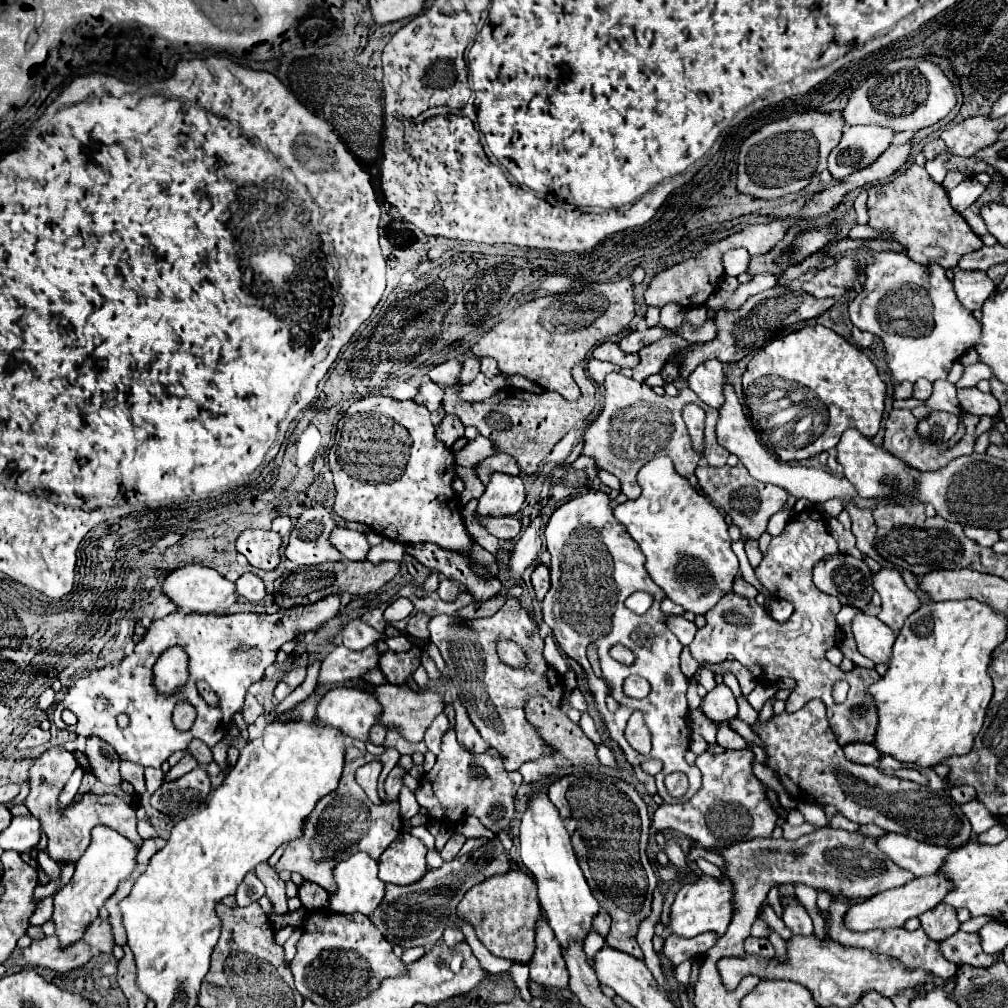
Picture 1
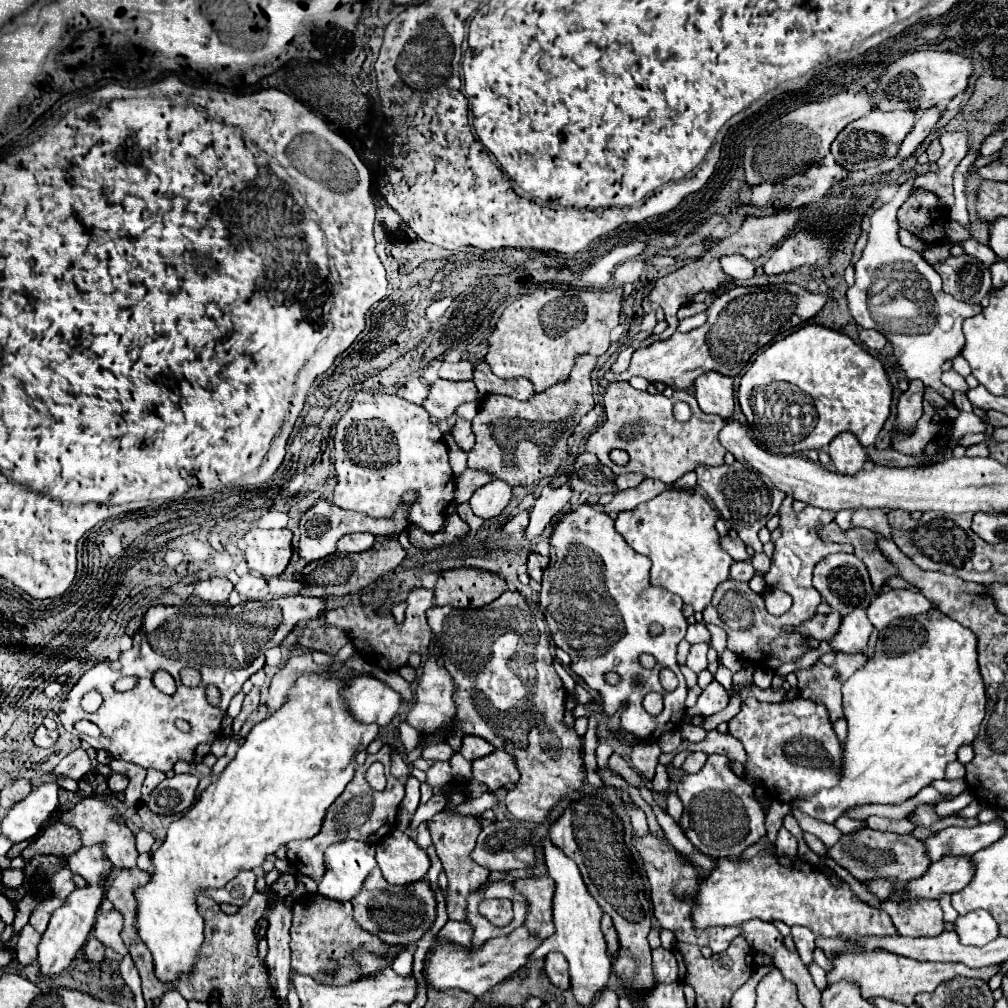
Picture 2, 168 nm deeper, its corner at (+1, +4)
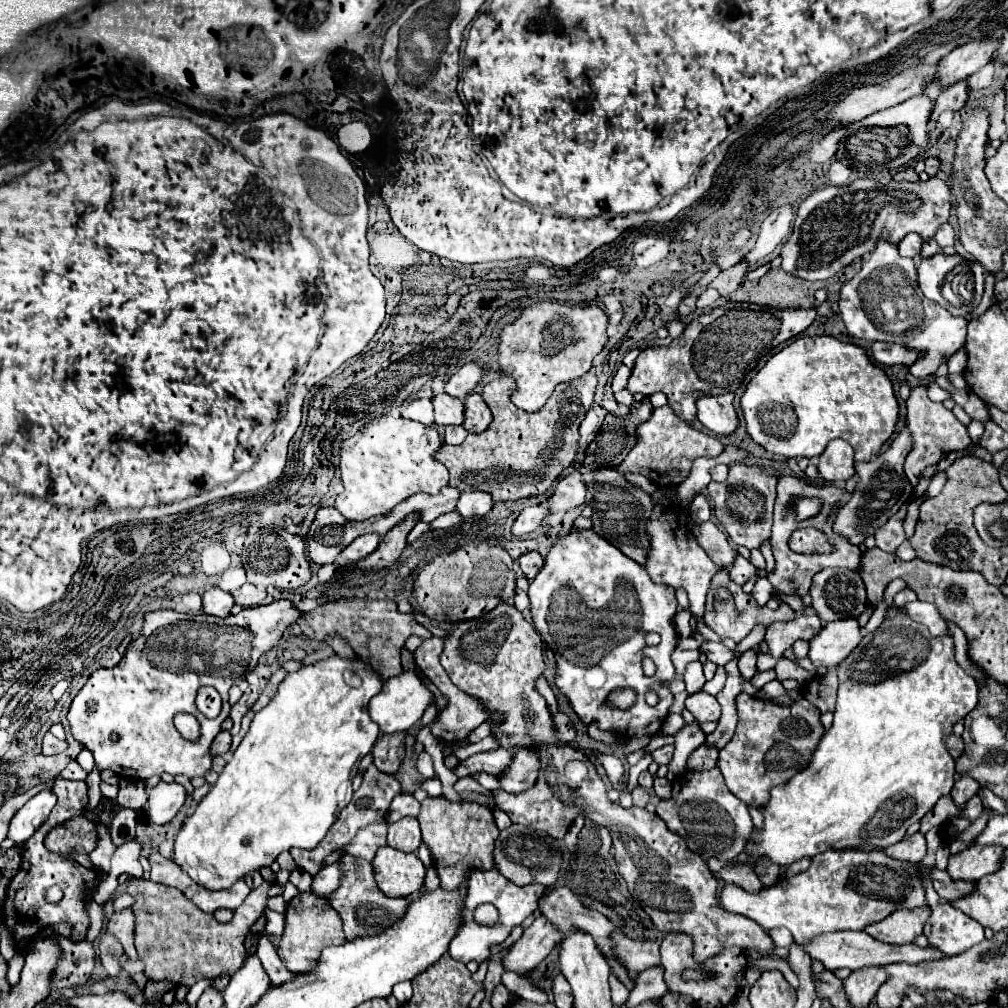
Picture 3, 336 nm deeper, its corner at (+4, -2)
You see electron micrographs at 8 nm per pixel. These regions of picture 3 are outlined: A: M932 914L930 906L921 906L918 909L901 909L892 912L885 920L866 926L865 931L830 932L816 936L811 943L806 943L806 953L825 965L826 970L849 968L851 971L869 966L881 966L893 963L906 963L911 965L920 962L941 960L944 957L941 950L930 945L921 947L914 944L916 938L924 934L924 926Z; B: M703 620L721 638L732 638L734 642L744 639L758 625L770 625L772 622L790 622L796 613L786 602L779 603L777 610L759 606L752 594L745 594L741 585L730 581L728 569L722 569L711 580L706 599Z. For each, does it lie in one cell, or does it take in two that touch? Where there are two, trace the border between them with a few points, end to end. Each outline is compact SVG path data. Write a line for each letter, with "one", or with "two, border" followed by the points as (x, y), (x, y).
A: two, border (863, 931), (887, 943), (912, 943)
B: one

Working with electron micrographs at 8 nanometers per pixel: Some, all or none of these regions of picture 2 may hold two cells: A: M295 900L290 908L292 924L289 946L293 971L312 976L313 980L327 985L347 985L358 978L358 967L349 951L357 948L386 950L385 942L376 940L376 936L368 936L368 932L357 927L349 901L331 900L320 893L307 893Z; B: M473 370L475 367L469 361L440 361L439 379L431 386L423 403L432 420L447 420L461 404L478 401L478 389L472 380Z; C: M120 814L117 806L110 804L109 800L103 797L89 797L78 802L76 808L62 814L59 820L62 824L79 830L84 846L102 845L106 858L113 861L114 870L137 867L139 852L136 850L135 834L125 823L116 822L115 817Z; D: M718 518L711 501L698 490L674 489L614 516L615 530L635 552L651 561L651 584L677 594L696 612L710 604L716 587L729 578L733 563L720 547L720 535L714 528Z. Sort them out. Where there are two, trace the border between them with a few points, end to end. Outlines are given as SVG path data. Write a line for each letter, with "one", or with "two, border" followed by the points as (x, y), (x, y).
A: one
B: two, border (439, 379), (443, 378), (451, 381), (471, 380)
C: one
D: one

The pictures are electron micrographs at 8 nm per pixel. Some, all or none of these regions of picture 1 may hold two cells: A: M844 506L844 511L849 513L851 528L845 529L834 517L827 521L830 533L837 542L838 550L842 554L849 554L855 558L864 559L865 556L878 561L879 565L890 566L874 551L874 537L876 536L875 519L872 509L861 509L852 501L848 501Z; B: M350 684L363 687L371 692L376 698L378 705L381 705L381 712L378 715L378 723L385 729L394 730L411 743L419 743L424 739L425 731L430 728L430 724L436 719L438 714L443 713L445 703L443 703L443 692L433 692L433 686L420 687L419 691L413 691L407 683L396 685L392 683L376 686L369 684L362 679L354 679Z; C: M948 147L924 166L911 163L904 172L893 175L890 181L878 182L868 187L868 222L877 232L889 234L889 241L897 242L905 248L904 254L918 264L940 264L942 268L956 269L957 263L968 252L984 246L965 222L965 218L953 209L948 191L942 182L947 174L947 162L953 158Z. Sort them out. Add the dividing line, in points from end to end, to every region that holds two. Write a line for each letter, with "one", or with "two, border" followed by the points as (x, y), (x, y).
A: two, border (850, 529), (855, 538), (856, 547), (866, 555)
B: one
C: two, border (924, 166), (924, 169), (941, 184)

